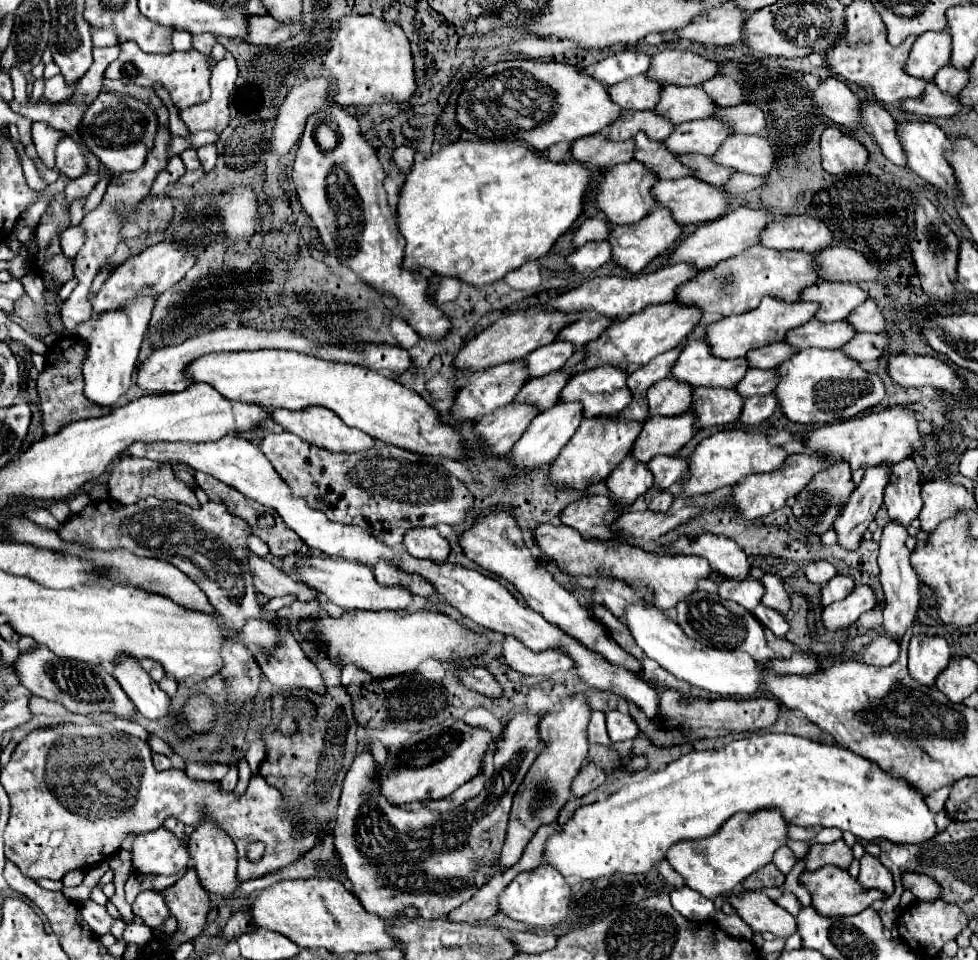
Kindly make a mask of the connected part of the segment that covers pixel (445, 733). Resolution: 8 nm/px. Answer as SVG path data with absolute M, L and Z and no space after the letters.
M453 722L449 728L445 726L433 726L427 732L417 732L413 734L407 742L403 742L401 748L389 748L389 760L385 766L379 766L381 770L381 790L385 792L385 796L389 796L391 804L403 806L409 802L423 802L423 800L441 800L451 796L461 784L469 782L471 778L475 778L481 770L483 758L487 756L487 750L491 746L491 742L497 742L499 738L493 738L493 734L487 728L473 728L465 722Z

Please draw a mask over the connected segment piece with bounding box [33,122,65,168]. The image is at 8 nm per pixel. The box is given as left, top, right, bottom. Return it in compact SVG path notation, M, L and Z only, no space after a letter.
M33 122L33 144L37 148L41 162L47 168L55 168L55 146L57 146L57 140L61 140L61 136L65 134L47 128L47 124Z

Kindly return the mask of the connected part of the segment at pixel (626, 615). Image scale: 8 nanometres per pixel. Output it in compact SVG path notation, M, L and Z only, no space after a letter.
M641 596L639 602L631 602L623 610L623 622L627 624L637 646L655 662L659 662L675 678L721 696L751 696L759 690L761 670L755 666L753 658L745 652L725 652L703 646L701 642L689 638L677 622L667 616L661 608L653 604L651 598Z

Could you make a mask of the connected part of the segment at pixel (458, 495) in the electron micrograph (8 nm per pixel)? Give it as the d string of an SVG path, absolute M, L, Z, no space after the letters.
M279 432L267 434L261 442L261 452L267 460L277 468L277 474L289 484L291 492L297 498L305 498L307 504L315 510L321 510L329 520L349 526L359 526L385 546L397 546L403 542L405 534L413 528L433 528L437 524L459 526L467 520L475 504L475 496L467 490L467 486L449 474L443 464L431 460L429 456L417 456L415 452L391 446L391 460L389 460L389 446L377 442L373 452L357 452L357 454L333 454L313 444L303 442L293 432Z

